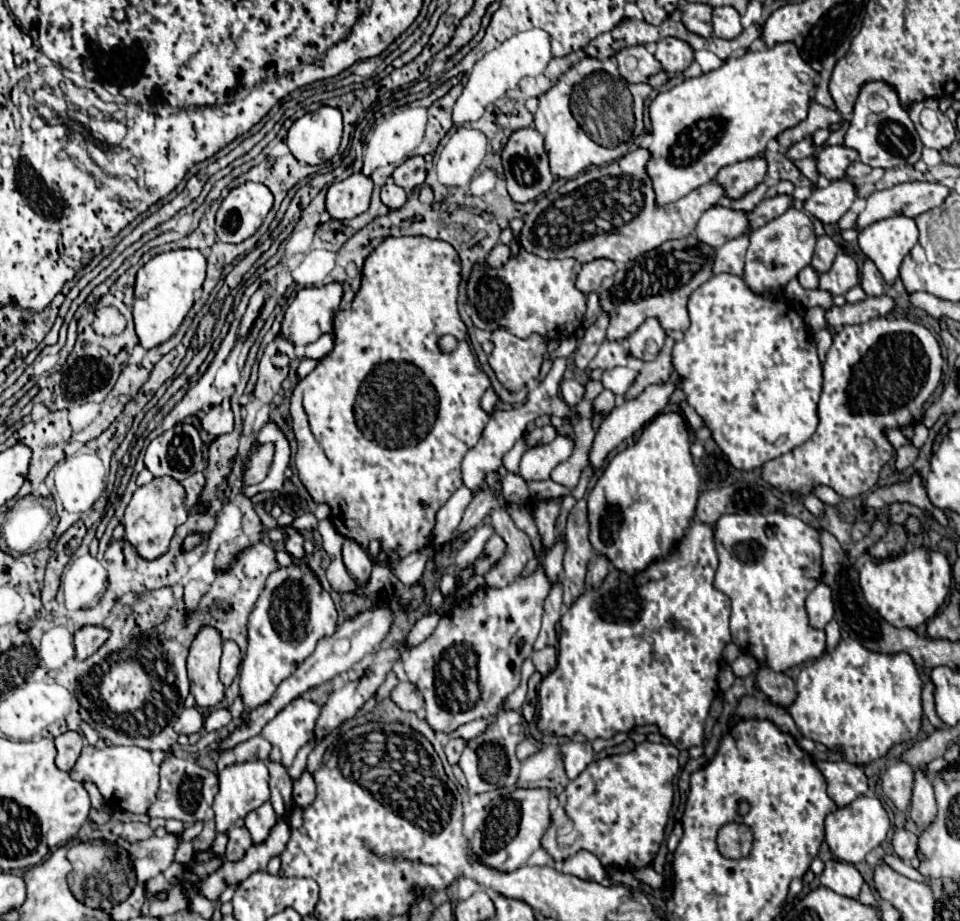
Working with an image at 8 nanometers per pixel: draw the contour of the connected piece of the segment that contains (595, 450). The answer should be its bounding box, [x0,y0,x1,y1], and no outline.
[588,377,680,473]

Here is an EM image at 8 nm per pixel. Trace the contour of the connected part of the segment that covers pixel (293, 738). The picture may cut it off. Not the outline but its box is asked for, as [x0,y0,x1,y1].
[260,697,318,767]

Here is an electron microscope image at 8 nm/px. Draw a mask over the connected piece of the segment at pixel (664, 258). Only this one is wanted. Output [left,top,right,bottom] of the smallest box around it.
[600,235,714,341]

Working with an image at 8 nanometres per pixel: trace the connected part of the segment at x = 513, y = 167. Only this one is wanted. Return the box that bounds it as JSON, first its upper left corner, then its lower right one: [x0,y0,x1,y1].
[502,127,554,203]

